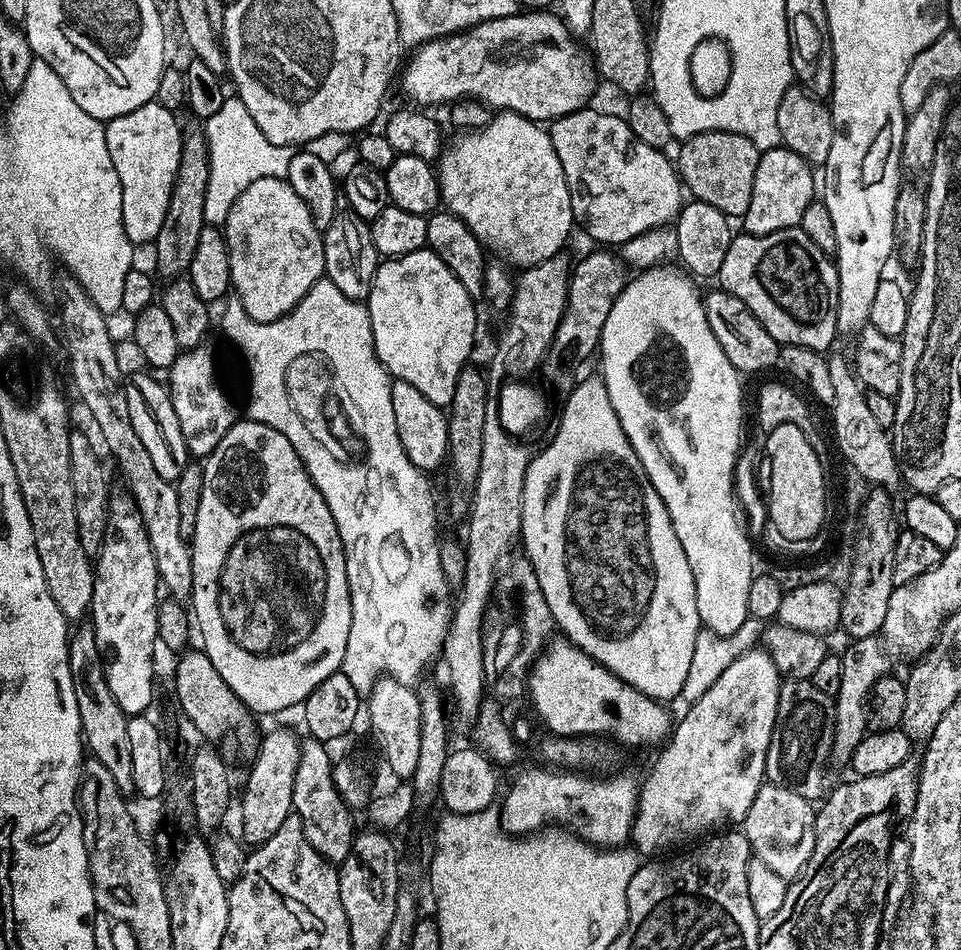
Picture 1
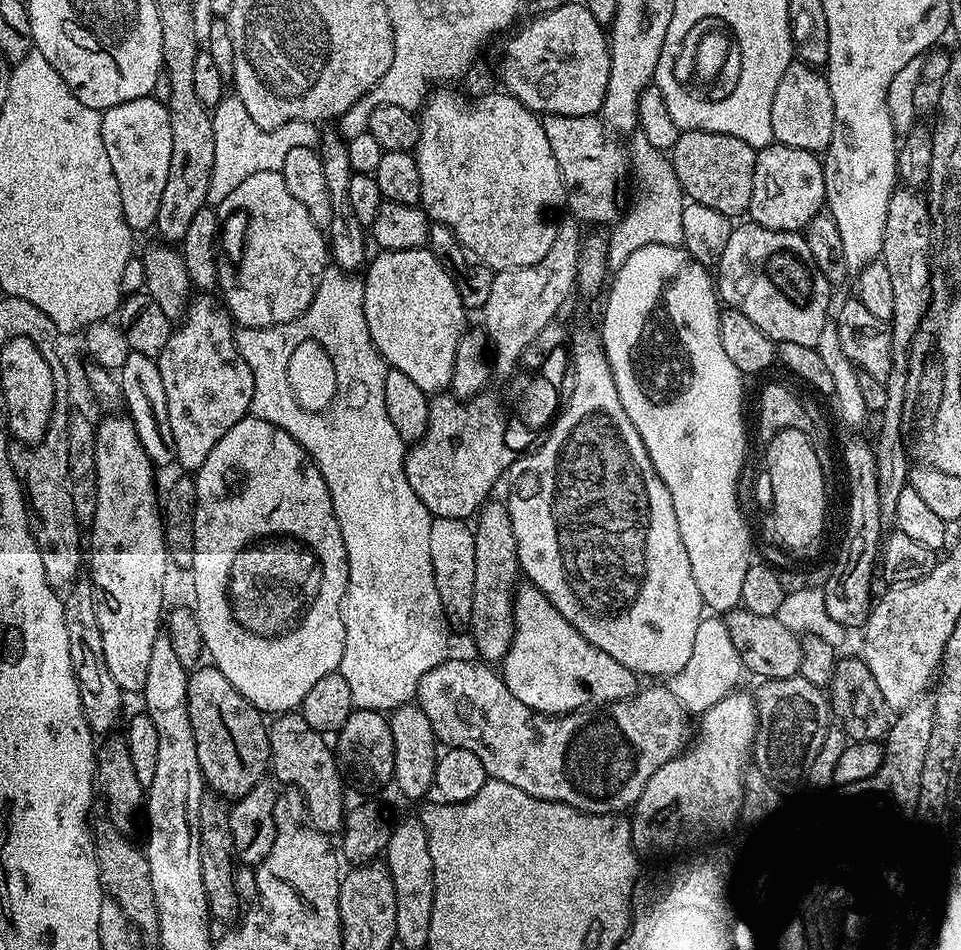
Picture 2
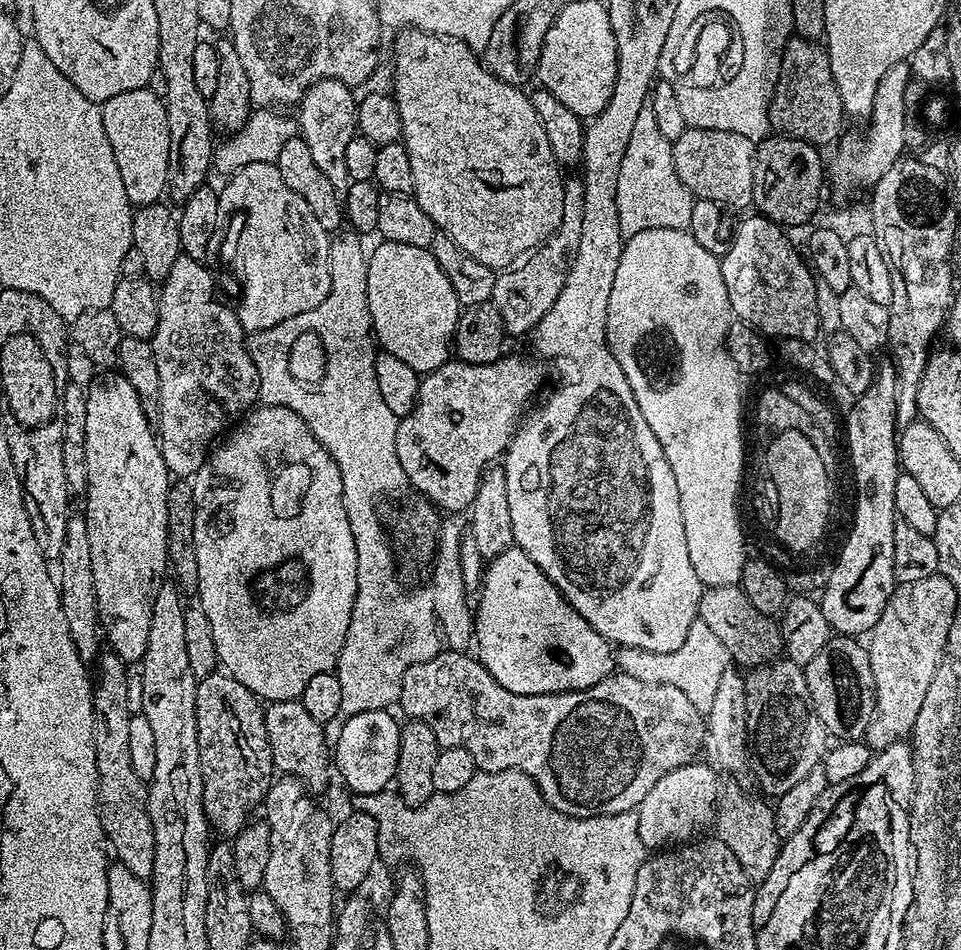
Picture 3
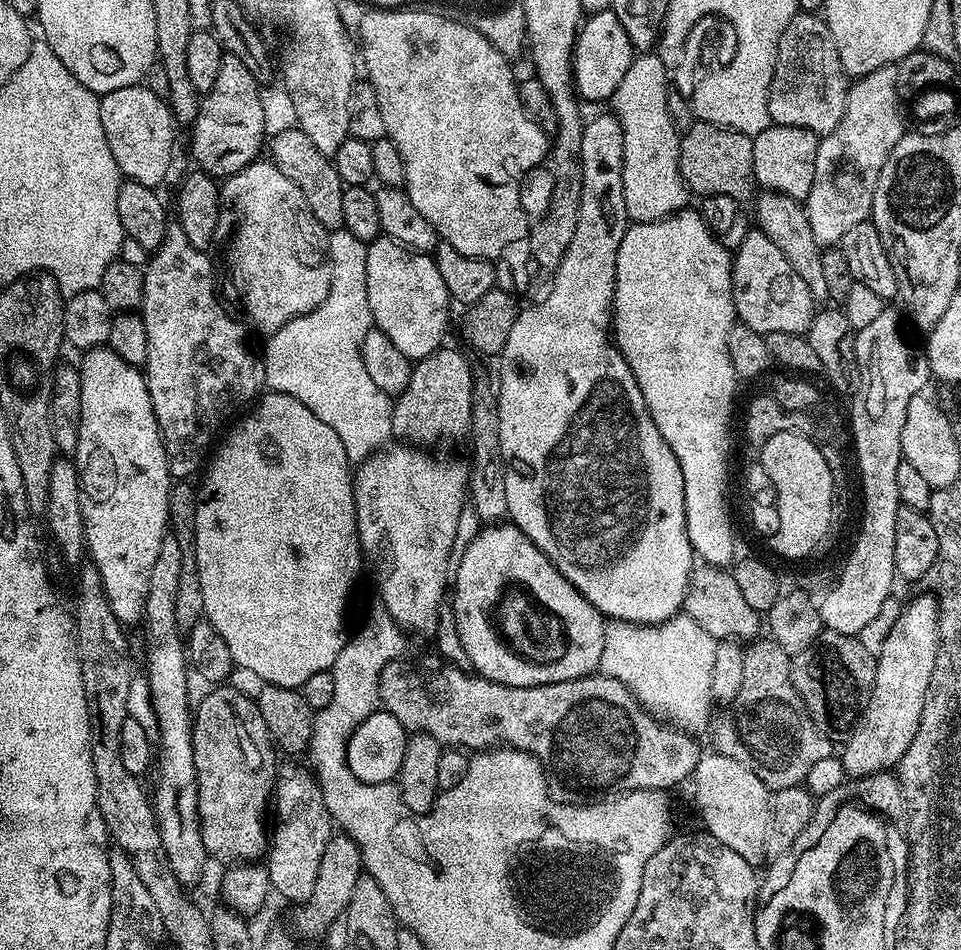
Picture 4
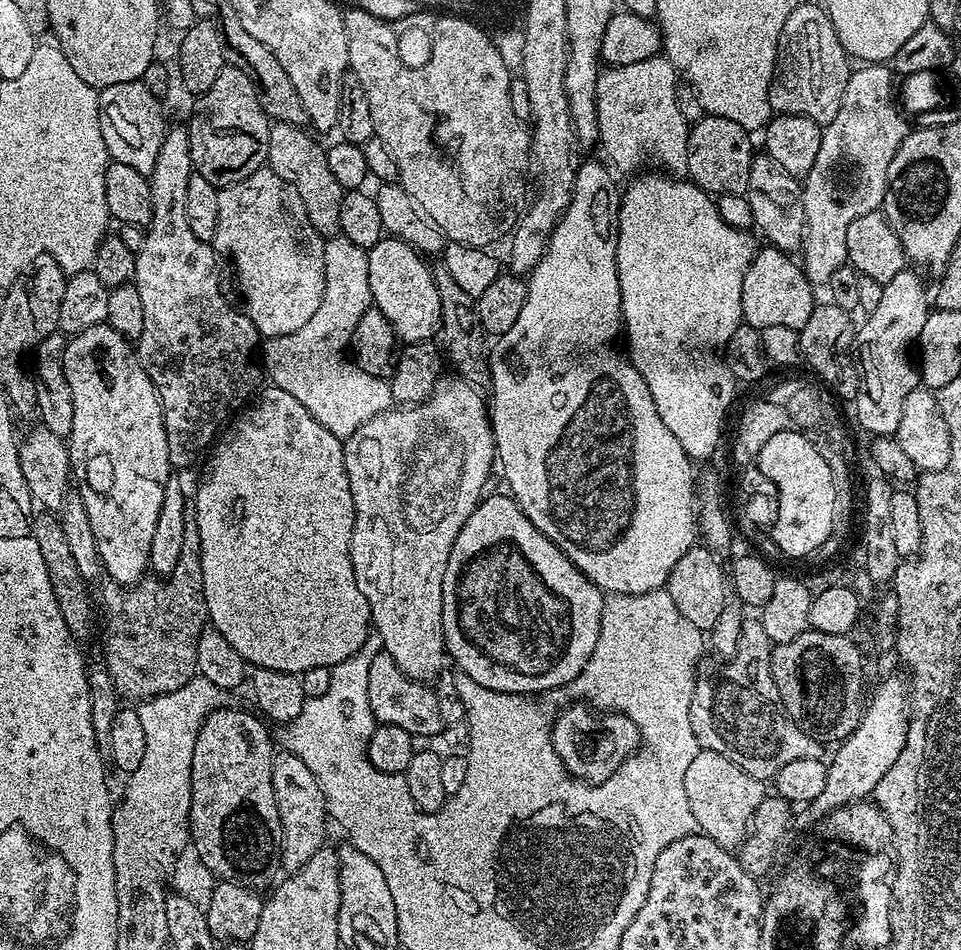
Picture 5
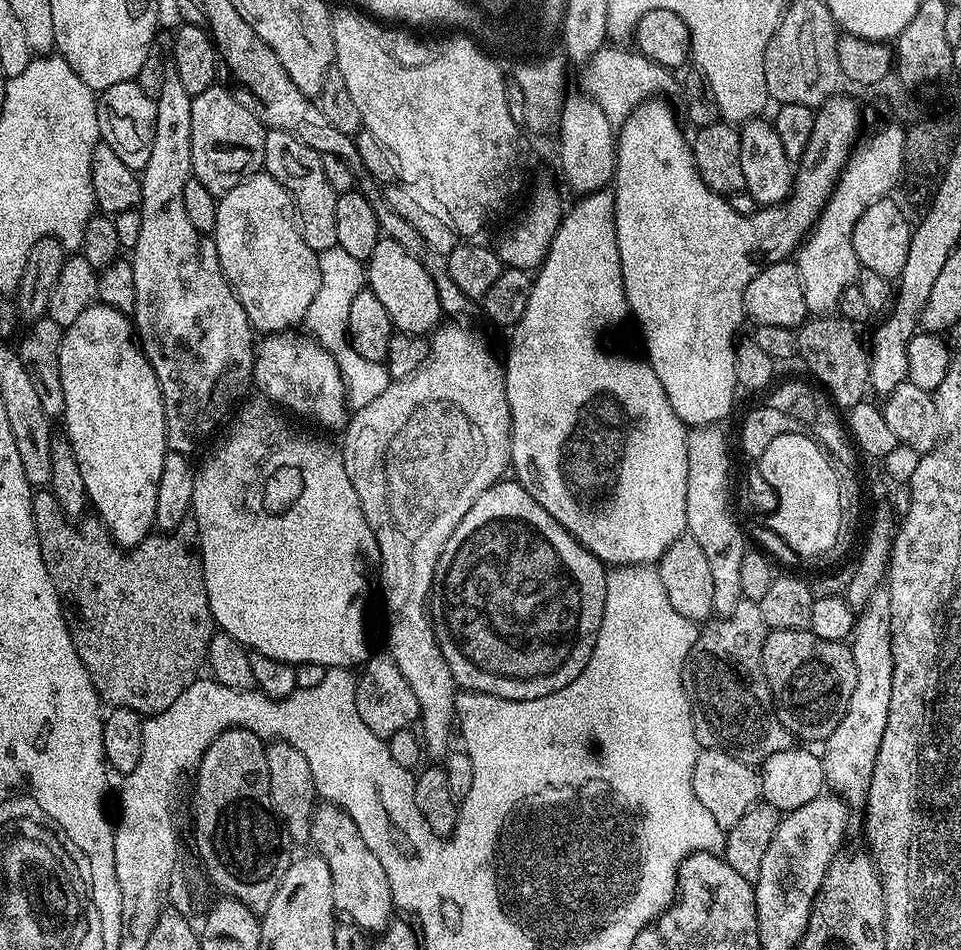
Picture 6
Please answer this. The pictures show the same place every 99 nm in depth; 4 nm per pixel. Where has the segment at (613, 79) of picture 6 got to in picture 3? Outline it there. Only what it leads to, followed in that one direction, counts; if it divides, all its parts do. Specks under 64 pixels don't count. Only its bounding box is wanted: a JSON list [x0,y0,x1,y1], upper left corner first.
[615,106,695,238]

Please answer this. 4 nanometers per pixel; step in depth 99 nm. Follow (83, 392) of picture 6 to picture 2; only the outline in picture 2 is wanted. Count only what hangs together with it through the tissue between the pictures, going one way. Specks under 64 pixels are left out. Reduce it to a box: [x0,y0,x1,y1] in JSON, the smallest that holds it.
[86,415,170,694]

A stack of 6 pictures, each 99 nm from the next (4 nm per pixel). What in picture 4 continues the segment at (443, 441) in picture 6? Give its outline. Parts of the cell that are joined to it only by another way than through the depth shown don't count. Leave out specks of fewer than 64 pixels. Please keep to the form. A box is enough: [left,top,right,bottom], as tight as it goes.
[354,442,469,638]

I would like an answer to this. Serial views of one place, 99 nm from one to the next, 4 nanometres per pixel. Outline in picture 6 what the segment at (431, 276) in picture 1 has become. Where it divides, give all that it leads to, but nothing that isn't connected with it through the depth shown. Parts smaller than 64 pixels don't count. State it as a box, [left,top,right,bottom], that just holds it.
[366,238,441,336]

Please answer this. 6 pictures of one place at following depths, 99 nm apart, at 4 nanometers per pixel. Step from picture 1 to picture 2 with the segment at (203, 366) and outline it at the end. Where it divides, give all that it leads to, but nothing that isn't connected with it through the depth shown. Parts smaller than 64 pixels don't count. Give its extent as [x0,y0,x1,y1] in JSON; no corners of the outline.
[155,294,254,471]

